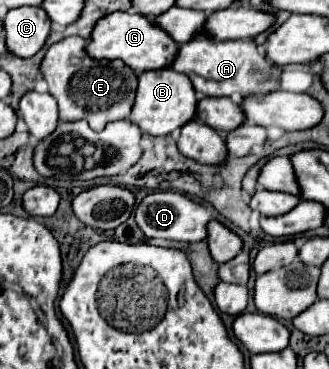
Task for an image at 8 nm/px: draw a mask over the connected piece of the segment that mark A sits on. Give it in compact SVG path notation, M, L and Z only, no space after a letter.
M197 36L187 44L179 46L171 68L175 72L187 74L199 96L249 96L277 90L277 66L267 62L251 40L219 42L209 36Z

